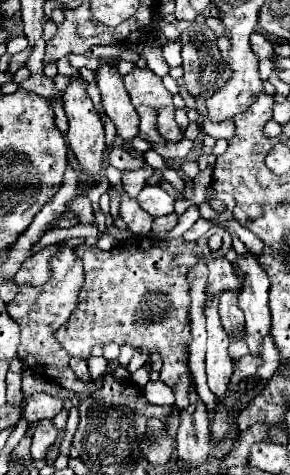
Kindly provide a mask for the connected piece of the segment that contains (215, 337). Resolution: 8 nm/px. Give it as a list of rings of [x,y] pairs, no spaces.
[[[213,302],[211,308],[205,310],[207,316],[207,354],[205,354],[205,366],[207,366],[207,382],[211,392],[215,392],[215,396],[225,396],[227,392],[227,382],[229,376],[233,372],[233,362],[227,356],[227,334],[221,326],[219,314],[217,314],[217,304]]]

